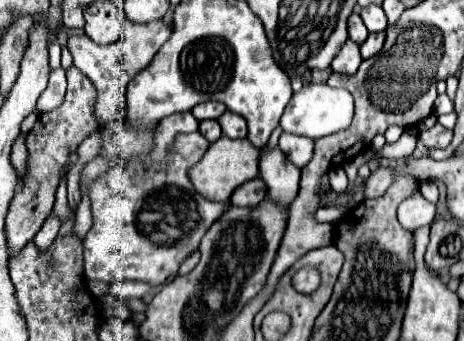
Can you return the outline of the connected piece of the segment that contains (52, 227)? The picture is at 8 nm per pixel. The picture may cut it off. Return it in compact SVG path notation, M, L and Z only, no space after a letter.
M51 214L49 218L47 218L47 222L43 224L43 228L37 232L37 236L33 238L33 244L37 246L37 250L39 252L45 252L51 244L53 244L53 240L57 238L57 232L59 232L59 218L55 216L55 214Z

